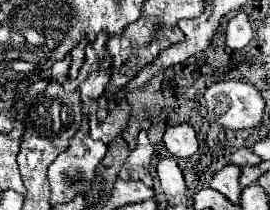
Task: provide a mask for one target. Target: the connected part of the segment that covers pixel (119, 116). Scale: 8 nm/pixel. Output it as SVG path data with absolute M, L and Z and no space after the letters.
M128 103L114 107L114 111L110 111L110 115L104 121L98 121L96 117L88 117L90 119L90 137L100 139L106 145L110 145L126 129L128 117L130 117L130 105Z

